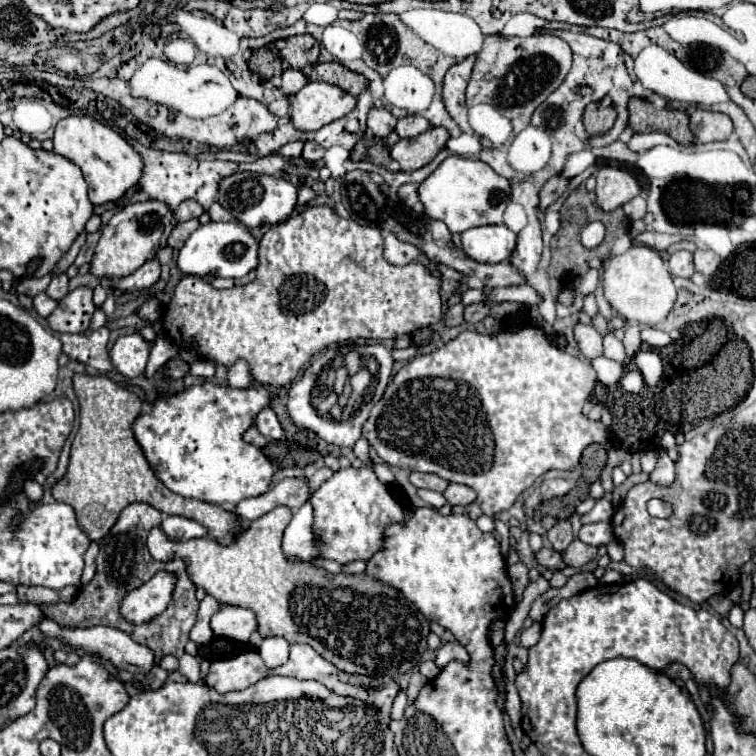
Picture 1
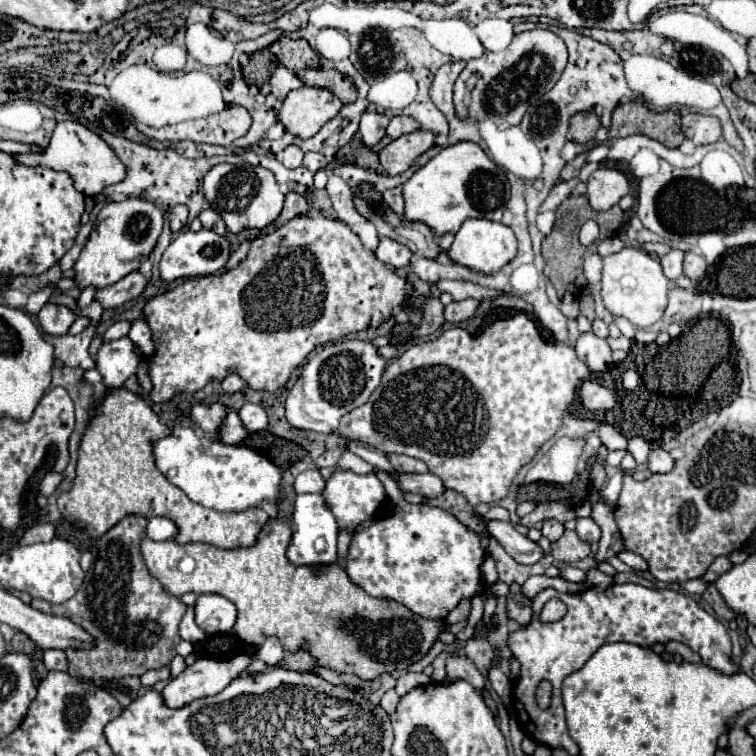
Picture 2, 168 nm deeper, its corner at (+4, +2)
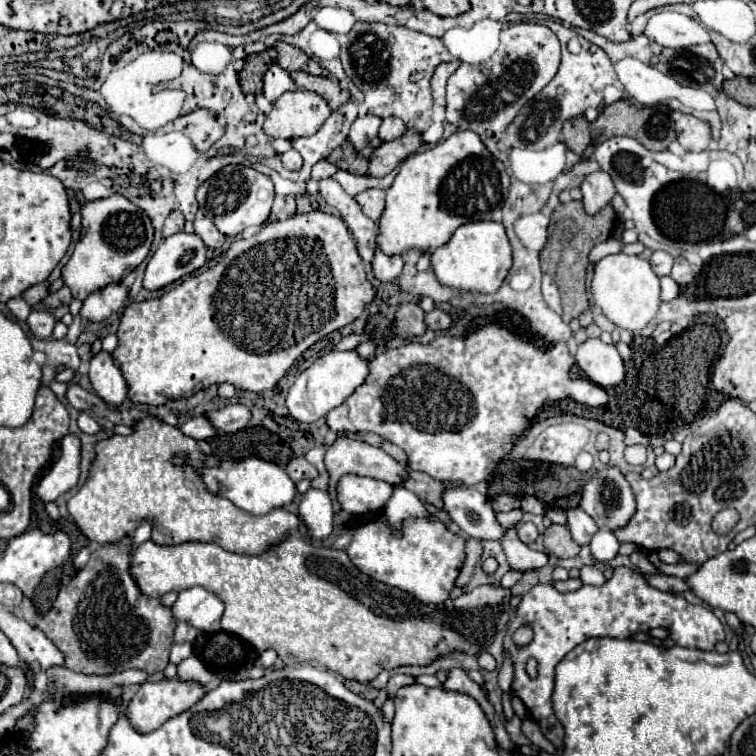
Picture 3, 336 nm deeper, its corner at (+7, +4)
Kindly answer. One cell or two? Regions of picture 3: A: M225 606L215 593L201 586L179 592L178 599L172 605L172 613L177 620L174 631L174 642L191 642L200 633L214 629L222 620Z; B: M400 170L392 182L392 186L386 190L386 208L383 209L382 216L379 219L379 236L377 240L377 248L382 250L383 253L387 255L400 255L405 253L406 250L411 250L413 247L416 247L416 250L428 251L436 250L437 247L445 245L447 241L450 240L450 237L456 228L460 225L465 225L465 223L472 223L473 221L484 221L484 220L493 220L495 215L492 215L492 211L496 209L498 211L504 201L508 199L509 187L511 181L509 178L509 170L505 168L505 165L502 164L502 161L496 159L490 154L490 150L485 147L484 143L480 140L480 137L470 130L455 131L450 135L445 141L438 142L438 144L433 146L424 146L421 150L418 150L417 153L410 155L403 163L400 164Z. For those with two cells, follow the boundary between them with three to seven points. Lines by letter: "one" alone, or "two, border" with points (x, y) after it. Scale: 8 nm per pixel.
A: two, border (177, 622), (183, 620), (200, 632)
B: one

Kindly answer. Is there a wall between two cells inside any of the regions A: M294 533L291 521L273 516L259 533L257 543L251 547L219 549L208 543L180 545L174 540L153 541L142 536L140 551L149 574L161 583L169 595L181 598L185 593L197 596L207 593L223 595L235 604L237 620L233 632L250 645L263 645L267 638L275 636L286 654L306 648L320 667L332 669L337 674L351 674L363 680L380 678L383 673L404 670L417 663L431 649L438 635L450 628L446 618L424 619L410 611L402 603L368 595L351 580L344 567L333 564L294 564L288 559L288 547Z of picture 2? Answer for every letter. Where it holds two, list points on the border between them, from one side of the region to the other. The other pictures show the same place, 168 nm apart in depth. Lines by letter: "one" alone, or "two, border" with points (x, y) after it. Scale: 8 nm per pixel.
A: one

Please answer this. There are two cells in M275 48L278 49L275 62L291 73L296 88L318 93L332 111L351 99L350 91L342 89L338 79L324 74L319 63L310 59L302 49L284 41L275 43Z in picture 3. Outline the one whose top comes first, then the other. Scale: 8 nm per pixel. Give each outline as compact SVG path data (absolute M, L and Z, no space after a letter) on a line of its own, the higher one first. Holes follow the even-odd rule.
M278 41L275 43L275 48L278 49L275 62L277 62L282 69L291 73L291 75L300 71L317 76L324 74L324 70L319 63L310 59L299 47L295 47L295 45L285 43L284 41Z
M304 71L295 72L292 75L296 88L318 93L323 100L327 101L330 110L334 111L338 107L345 105L351 99L348 89L342 89L338 79L326 74L312 75Z

